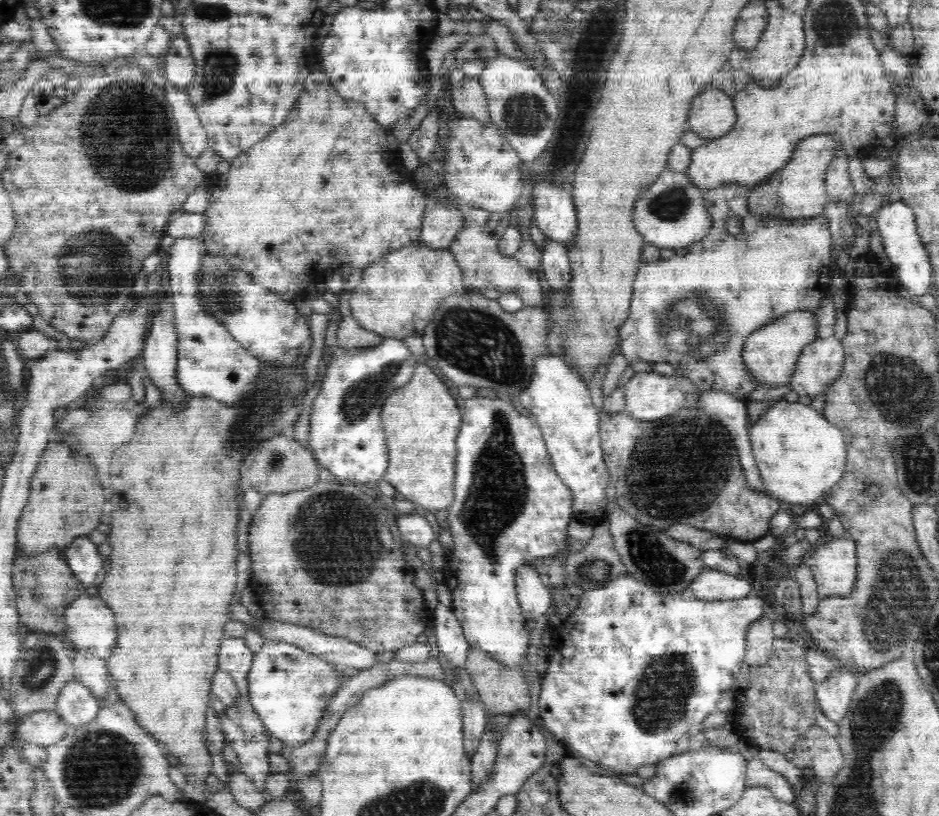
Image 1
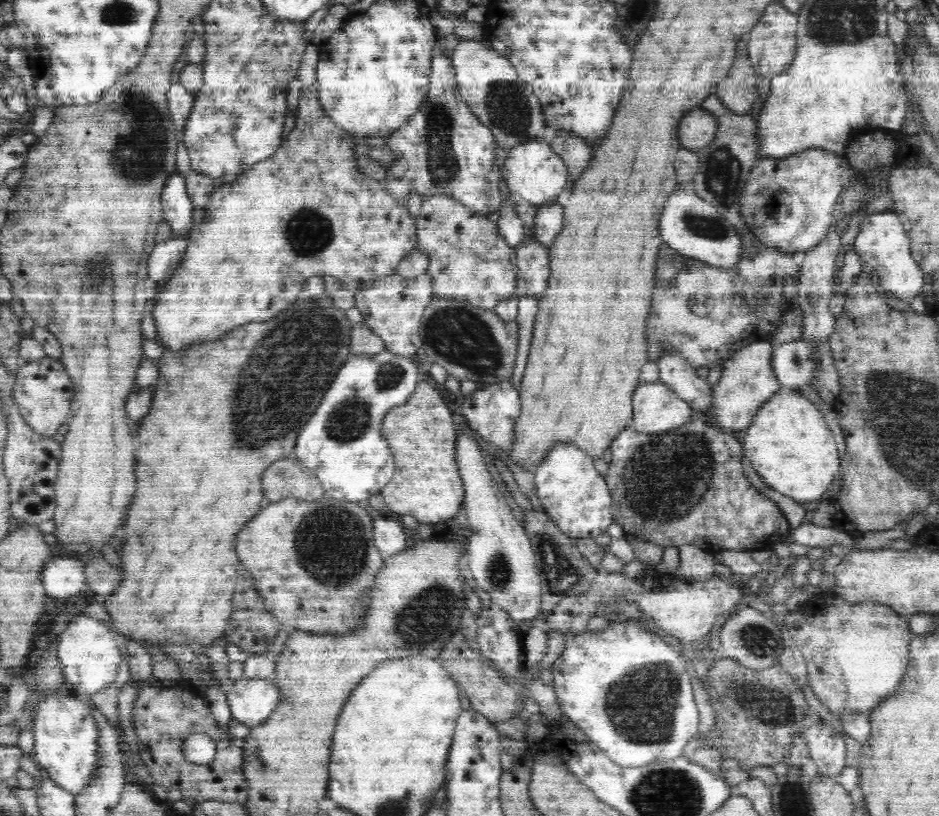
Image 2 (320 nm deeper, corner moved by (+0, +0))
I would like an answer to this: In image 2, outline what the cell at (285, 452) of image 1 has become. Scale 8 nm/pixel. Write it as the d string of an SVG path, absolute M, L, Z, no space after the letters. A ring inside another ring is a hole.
M294 456L279 459L262 474L264 476L259 482L264 488L263 496L271 502L278 502L288 496L314 502L326 493L318 477Z

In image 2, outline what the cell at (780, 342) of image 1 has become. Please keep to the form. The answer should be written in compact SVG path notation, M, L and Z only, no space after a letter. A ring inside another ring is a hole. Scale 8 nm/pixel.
M768 340L759 341L738 350L725 362L721 378L714 386L710 410L718 430L730 433L746 430L758 409L781 392L782 384L778 382L772 367L772 350L774 345Z

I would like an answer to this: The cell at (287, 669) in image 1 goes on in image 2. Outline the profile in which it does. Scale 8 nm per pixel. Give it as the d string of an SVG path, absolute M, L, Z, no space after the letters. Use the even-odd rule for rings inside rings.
M242 677L225 694L231 718L248 727L257 727L268 720L282 702L282 687L273 677Z

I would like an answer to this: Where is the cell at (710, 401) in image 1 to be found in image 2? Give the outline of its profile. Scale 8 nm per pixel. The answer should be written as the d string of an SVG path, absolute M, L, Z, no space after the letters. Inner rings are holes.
M667 351L658 361L659 381L684 400L693 412L710 412L712 409L712 394L714 386L696 375L694 369L686 360L674 351Z

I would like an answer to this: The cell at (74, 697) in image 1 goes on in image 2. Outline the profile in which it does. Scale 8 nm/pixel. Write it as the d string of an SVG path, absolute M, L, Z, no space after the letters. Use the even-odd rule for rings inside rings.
M61 691L46 695L35 710L35 720L32 724L34 750L30 758L40 766L43 774L64 790L72 791L78 796L92 782L98 766L98 725L90 710L86 698L77 696L74 692L63 694Z

